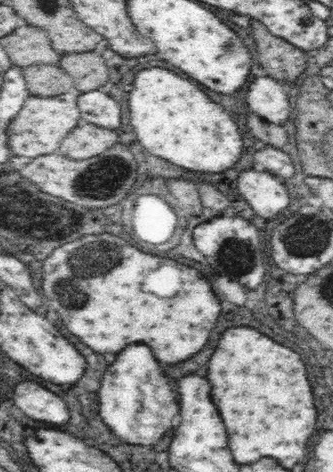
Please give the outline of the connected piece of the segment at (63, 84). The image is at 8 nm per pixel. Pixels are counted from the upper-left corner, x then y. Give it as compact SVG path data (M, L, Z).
M33 64L22 69L31 95L53 95L53 91L65 93L71 85L71 76L59 65Z

